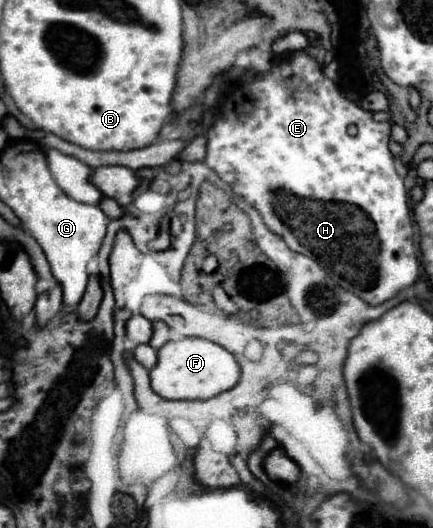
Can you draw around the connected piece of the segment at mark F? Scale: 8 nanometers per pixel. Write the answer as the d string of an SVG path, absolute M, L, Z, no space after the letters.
M205 338L171 340L157 350L157 366L149 372L151 388L167 400L205 400L231 390L239 380L239 364L215 342Z

